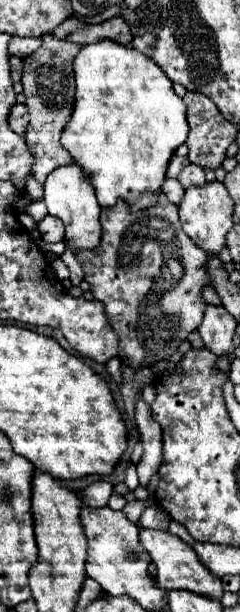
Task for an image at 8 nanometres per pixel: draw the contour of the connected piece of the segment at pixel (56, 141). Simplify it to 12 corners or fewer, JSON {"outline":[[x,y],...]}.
{"outline":[[44,34],[22,72],[32,172],[44,182],[72,158],[60,134],[82,48]]}

